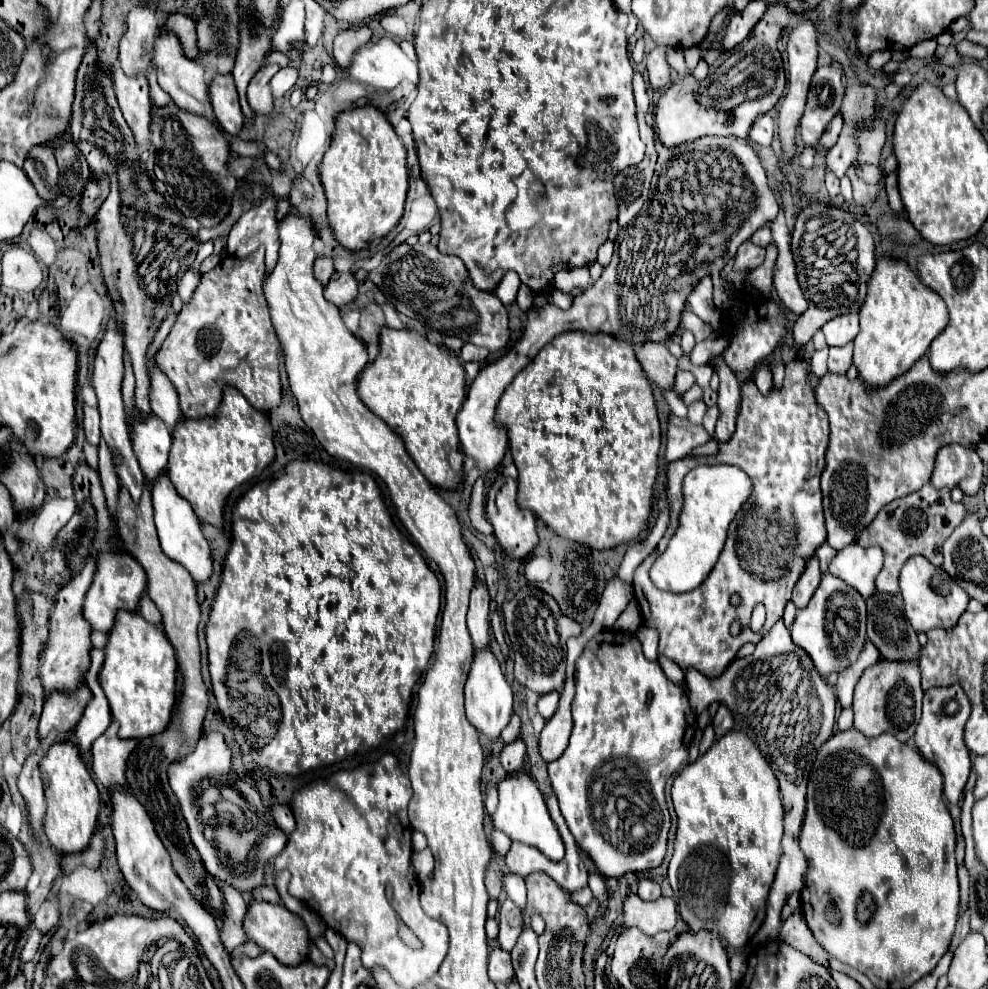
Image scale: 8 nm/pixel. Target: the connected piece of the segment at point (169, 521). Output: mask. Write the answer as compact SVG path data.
M163 474L161 478L157 478L157 482L151 484L151 496L155 506L155 526L163 552L175 562L179 562L183 568L187 568L195 582L205 582L211 576L211 552L207 540L201 534L201 522L195 516L193 508L185 502L185 498L177 494L167 474Z

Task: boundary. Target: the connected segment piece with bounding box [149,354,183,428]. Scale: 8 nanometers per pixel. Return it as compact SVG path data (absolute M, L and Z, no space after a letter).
M155 354L149 360L149 398L153 414L159 416L167 426L173 428L183 418L175 386L169 382L169 378L165 378L165 374L161 374Z

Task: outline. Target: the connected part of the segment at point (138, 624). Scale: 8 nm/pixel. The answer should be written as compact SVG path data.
M119 610L113 628L107 632L105 660L99 670L99 684L109 700L111 716L119 722L119 738L145 738L161 734L171 720L175 704L177 656L161 626L145 622L139 612Z

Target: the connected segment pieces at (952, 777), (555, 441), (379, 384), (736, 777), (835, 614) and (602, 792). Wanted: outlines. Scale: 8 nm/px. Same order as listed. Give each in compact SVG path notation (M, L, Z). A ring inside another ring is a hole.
M955 684L949 688L933 688L925 692L923 716L915 732L915 744L917 744L919 754L941 770L943 782L945 782L943 794L951 804L959 802L959 796L971 772L971 752L963 742L963 728L969 714L971 714L971 706L961 686Z
M575 330L569 334L559 334L555 336L553 342L549 342L529 364L525 370L521 370L511 386L505 390L501 396L501 402L495 412L495 420L499 426L505 428L507 438L509 438L509 450L513 456L513 462L519 470L519 490L517 490L517 502L521 508L533 510L535 516L539 516L553 532L557 532L561 538L587 544L597 550L609 550L619 544L631 542L643 532L643 528L649 522L651 514L651 496L653 496L653 486L657 480L657 460L659 460L659 444L661 444L661 428L657 420L657 410L655 410L655 400L653 392L649 386L649 380L643 376L641 364L637 362L637 356L625 340L619 340L609 334L589 334L583 330Z
M387 328L381 330L379 338L379 354L373 362L365 366L365 370L359 374L357 380L357 392L363 404L379 416L387 426L393 428L397 436L401 436L409 456L417 464L417 468L423 472L423 476L441 488L457 488L457 484L463 478L463 454L459 448L459 436L457 436L457 426L455 426L455 416L465 400L465 370L459 358L449 352L443 346L431 344L425 336L403 328L403 330L393 330Z
M731 730L727 732L723 738L719 738L709 750L707 754L699 756L695 762L687 764L675 778L673 782L673 806L677 812L677 836L675 836L675 852L673 858L669 862L669 882L671 888L675 892L677 904L679 904L679 914L681 918L689 924L691 930L713 930L715 934L719 934L731 948L743 948L751 942L751 938L757 934L757 930L761 928L761 922L765 920L765 910L767 910L767 894L769 888L773 884L775 878L775 870L777 870L777 862L781 856L781 836L783 836L783 806L781 806L781 798L779 798L779 786L777 786L777 778L771 770L771 766L767 764L767 760L761 756L761 752L757 750L755 742L751 738L747 738L743 732Z
M823 574L817 592L813 594L811 602L797 610L795 622L791 626L791 636L797 646L809 652L821 676L829 676L831 672L843 670L849 662L857 660L861 652L867 632L865 632L865 600L857 590L849 584L841 582L831 574Z
M603 630L597 636L593 636L583 652L583 656L577 660L575 666L575 698L571 704L571 712L573 712L573 732L571 732L571 740L569 746L565 750L565 754L549 764L549 778L553 784L553 790L559 798L559 808L561 814L565 816L565 822L575 838L575 842L579 844L579 848L583 852L589 854L589 858L593 860L593 864L597 866L597 870L607 876L607 878L621 878L625 872L643 872L643 870L651 870L661 866L663 858L665 858L665 846L667 846L667 834L671 828L671 818L669 818L669 810L667 810L667 802L665 802L665 784L671 776L675 776L681 766L689 760L687 754L687 744L685 744L685 734L687 734L687 724L685 724L685 710L689 708L689 698L685 694L683 688L675 686L673 682L667 680L667 676L663 674L661 666L657 662L649 662L643 656L641 644L637 640L635 634L631 632L619 632L619 630Z

